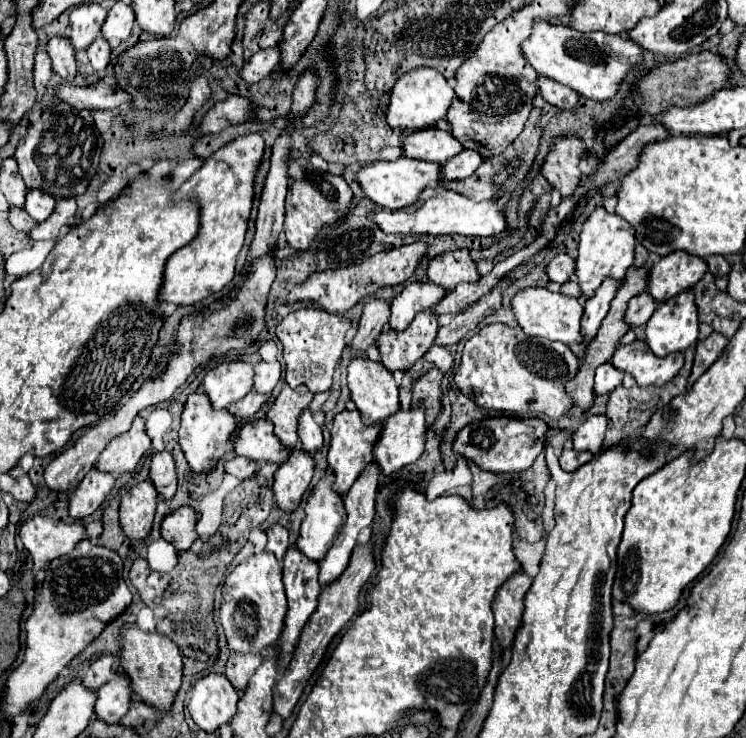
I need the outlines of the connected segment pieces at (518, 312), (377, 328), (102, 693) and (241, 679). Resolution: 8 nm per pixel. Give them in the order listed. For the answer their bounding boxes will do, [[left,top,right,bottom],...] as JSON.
[[511,288,583,346],[349,300,389,352],[95,672,133,722],[225,656,263,692]]

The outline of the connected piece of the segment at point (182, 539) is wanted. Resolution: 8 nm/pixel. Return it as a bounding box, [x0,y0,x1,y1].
[161,506,199,552]

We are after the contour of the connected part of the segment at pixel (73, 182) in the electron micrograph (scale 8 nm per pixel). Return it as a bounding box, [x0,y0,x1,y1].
[15,106,103,222]

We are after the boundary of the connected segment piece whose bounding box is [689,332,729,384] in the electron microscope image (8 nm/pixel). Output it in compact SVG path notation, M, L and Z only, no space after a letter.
M713 332L709 338L697 342L695 362L693 362L693 370L691 370L691 376L689 376L689 384L693 384L705 370L709 370L709 366L721 356L727 342L729 340L725 336L721 336L719 332Z

